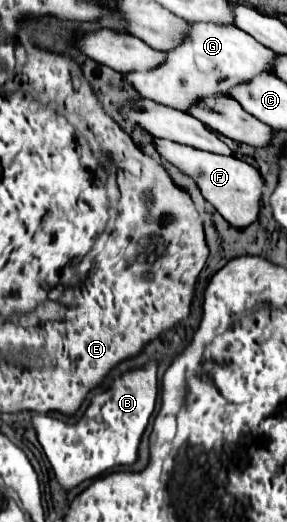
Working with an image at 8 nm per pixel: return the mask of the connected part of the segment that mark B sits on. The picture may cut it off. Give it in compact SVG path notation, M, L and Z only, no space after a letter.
M148 360L146 366L128 370L114 378L110 390L92 395L90 406L76 424L56 420L48 414L32 416L38 442L42 444L44 454L48 456L56 480L64 492L70 492L84 480L98 478L102 472L114 466L130 466L138 460L140 440L150 422L158 396L157 370L158 362Z

